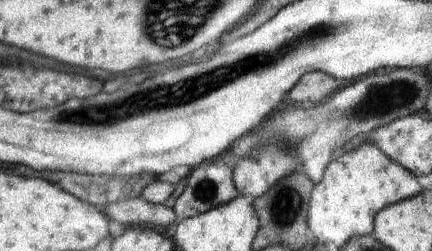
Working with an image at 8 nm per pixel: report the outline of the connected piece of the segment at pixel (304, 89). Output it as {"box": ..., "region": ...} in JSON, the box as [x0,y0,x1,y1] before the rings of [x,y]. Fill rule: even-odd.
{"box":[289,71,342,103],"region":[[[312,71],[305,73],[300,82],[289,92],[293,102],[321,103],[342,86],[342,82],[329,74]]]}

